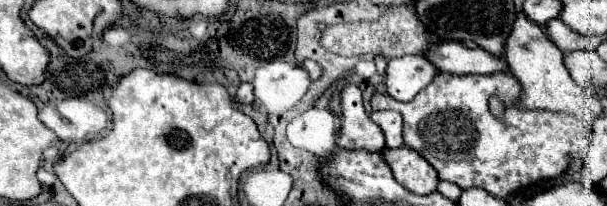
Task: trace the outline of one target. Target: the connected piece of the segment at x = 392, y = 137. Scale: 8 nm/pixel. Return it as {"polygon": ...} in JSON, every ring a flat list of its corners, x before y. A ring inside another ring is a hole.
{"polygon":[[373,111,371,121,377,123,385,135,387,147,397,149,403,145,403,117,395,111]]}

